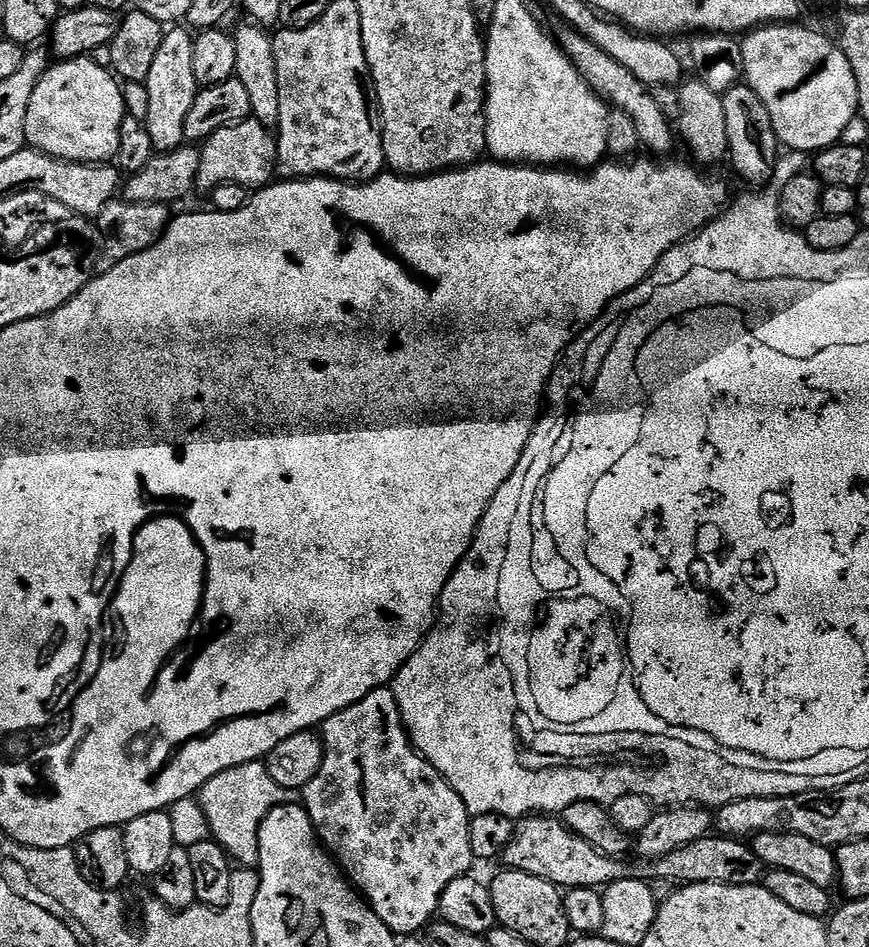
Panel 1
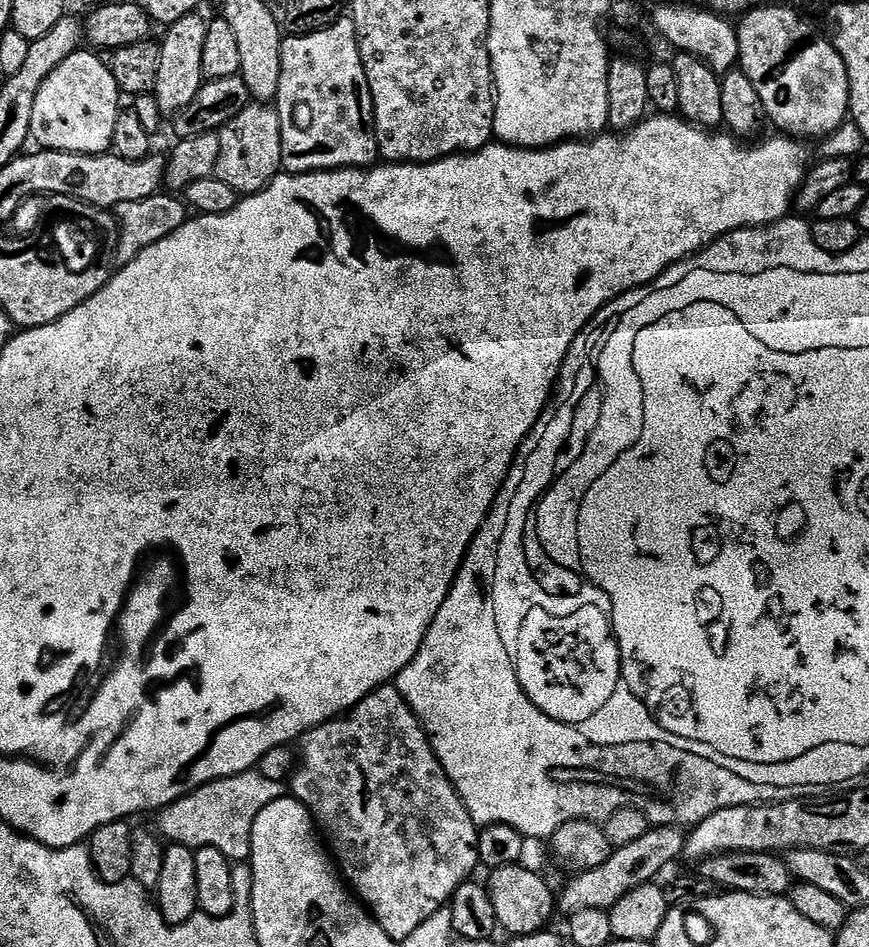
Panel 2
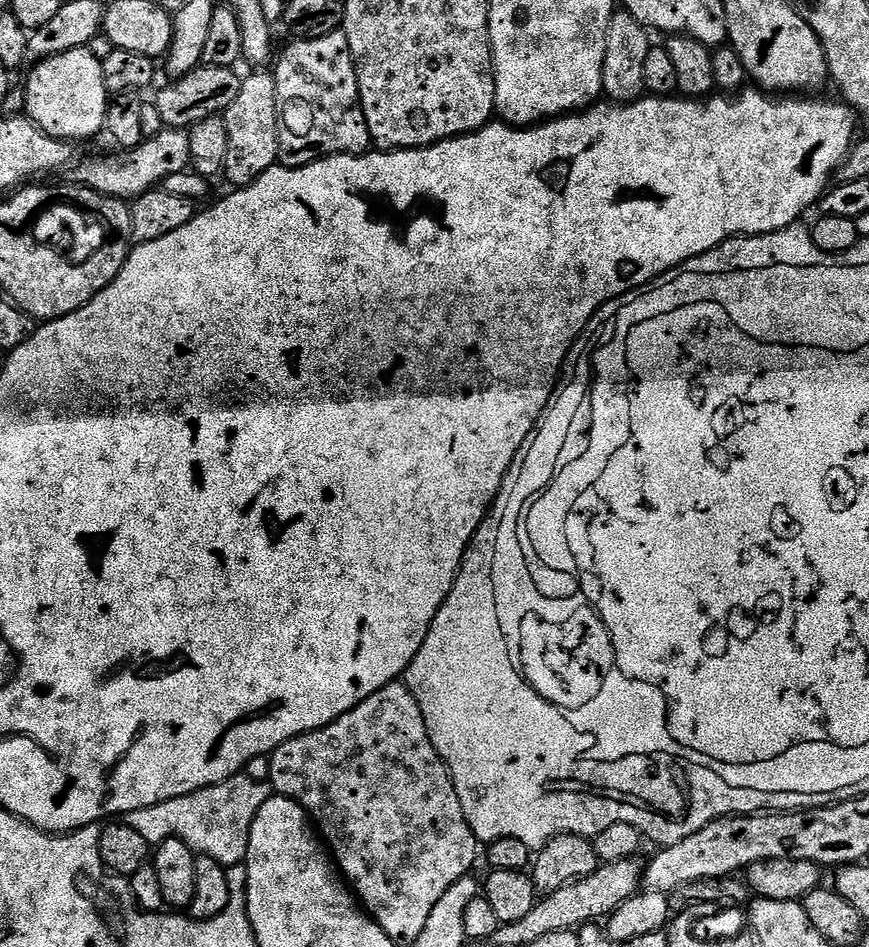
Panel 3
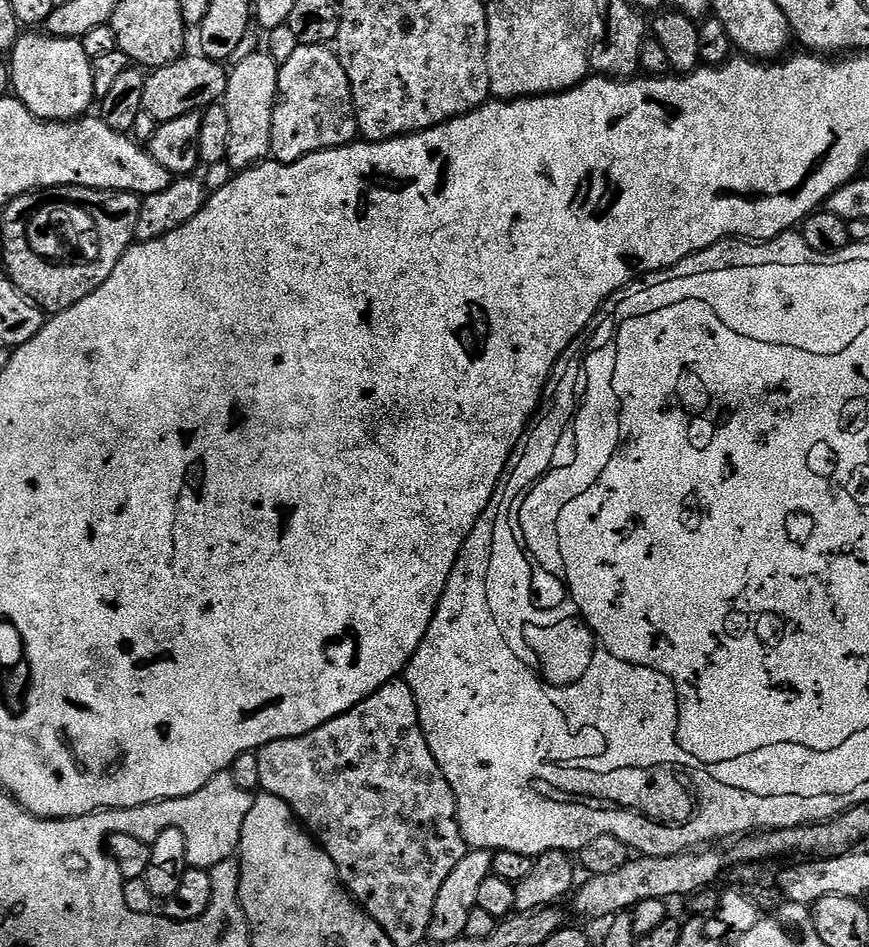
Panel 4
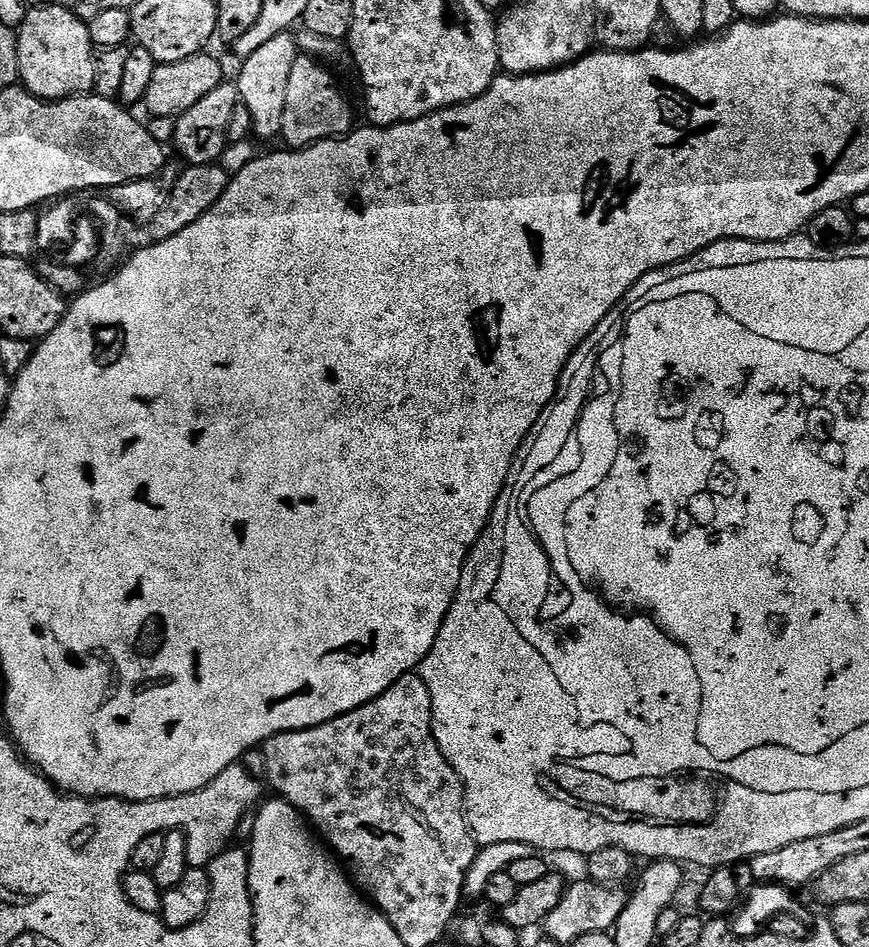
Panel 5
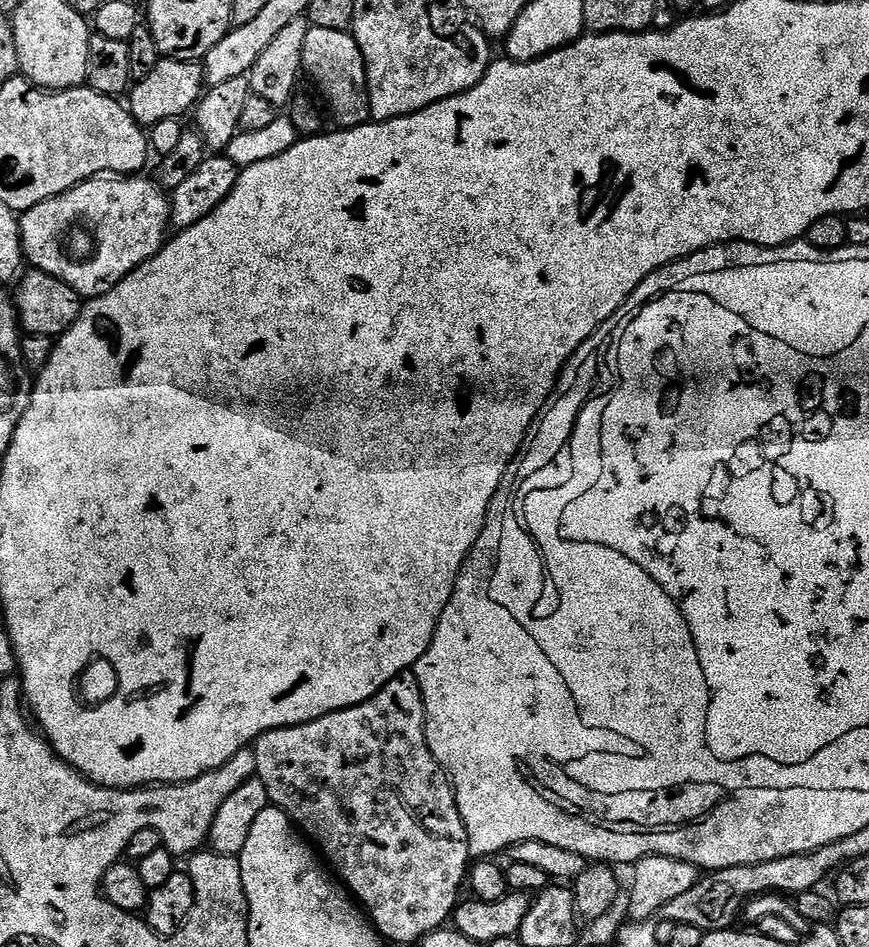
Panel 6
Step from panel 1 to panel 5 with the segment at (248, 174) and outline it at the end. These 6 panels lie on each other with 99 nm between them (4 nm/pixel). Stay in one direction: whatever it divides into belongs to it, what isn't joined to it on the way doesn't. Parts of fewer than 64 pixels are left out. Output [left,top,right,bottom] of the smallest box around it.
[234,31,298,140]

